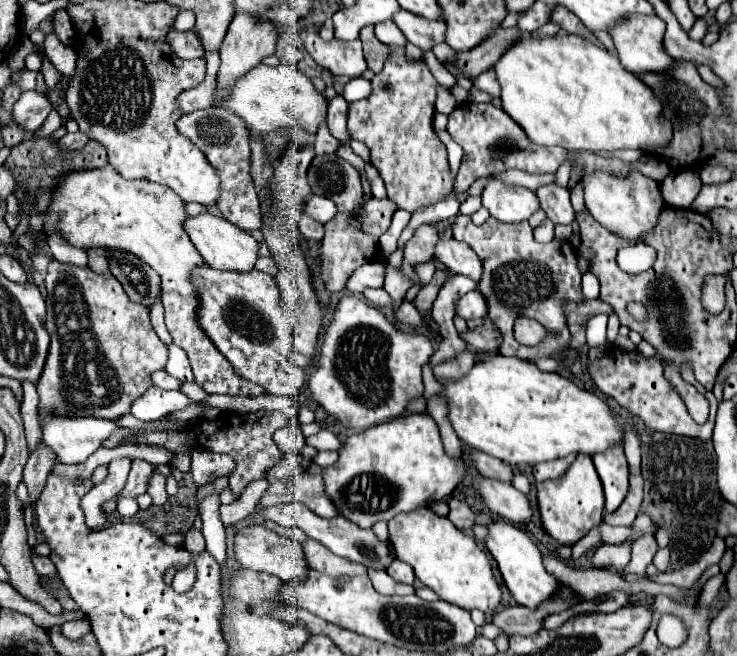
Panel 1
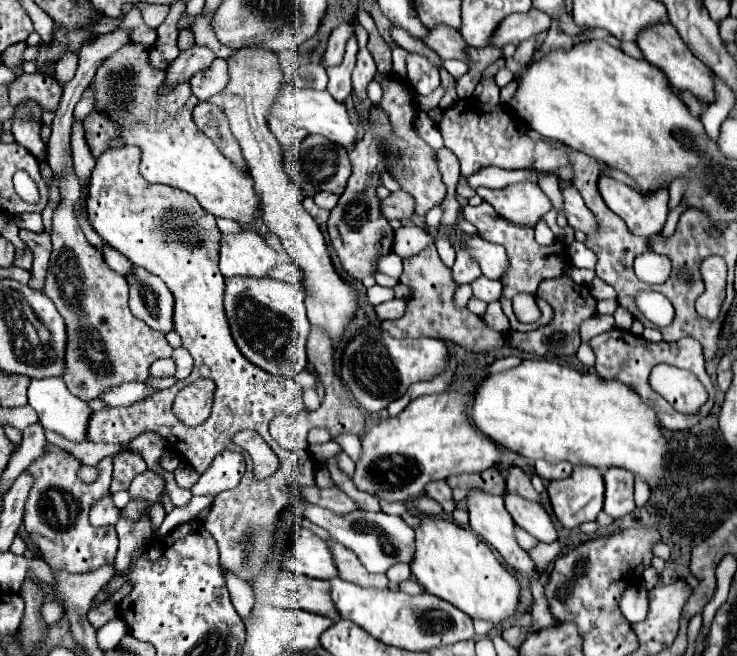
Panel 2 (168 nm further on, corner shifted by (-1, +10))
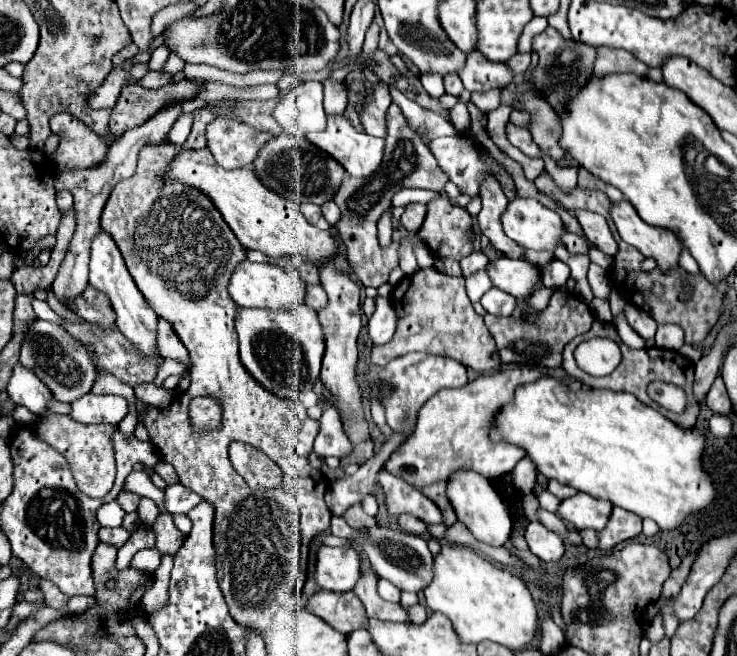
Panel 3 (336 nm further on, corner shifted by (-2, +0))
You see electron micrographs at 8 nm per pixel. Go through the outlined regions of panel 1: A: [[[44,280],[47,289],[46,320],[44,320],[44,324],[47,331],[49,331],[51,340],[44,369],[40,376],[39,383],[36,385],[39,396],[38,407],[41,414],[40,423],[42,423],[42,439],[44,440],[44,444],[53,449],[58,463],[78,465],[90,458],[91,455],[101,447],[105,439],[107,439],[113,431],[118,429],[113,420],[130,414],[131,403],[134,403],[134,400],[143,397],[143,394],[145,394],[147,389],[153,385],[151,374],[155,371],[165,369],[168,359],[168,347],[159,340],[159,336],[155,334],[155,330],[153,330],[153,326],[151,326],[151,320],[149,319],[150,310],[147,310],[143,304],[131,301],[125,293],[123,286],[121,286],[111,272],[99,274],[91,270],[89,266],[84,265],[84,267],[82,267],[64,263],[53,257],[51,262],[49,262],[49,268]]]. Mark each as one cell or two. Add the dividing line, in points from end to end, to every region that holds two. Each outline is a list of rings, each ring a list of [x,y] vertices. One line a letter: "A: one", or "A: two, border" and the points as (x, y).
A: two, border (41, 414), (45, 410), (50, 410), (58, 415), (93, 415), (112, 421)

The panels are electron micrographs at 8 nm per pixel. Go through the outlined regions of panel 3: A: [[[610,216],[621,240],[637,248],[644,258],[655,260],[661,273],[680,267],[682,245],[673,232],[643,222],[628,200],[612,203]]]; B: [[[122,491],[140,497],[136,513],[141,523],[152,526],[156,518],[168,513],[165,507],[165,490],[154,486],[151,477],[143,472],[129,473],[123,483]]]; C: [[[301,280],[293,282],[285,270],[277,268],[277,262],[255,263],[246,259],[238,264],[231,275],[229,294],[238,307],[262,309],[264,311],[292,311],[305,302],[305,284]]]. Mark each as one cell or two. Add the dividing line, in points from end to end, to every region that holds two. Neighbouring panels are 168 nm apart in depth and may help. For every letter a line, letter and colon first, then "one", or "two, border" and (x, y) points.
A: one
B: two, border (140, 497), (149, 498), (155, 504), (160, 514)
C: one

